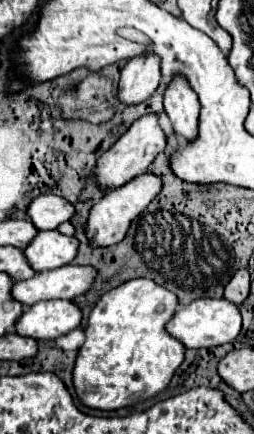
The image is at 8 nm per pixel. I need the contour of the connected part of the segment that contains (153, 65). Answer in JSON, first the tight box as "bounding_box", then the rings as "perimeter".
{"bounding_box":[117,54,161,106],"perimeter":[[[147,54],[143,58],[133,58],[121,70],[117,98],[127,106],[141,104],[147,98],[151,98],[159,82],[161,82],[159,58],[155,58],[153,54]]]}

